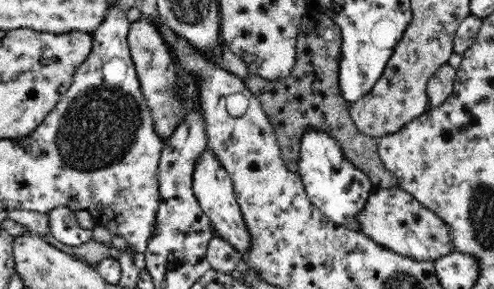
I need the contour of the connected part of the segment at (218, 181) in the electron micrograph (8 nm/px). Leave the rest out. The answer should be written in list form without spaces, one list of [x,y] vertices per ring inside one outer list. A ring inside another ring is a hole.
[[[207,147],[205,148],[205,152],[201,154],[201,158],[197,161],[197,166],[195,166],[192,185],[192,192],[196,195],[200,208],[210,218],[217,236],[225,239],[225,241],[233,245],[241,254],[248,248],[251,248],[252,238],[250,238],[248,230],[246,230],[246,224],[235,197],[231,177],[224,170],[217,156]]]

